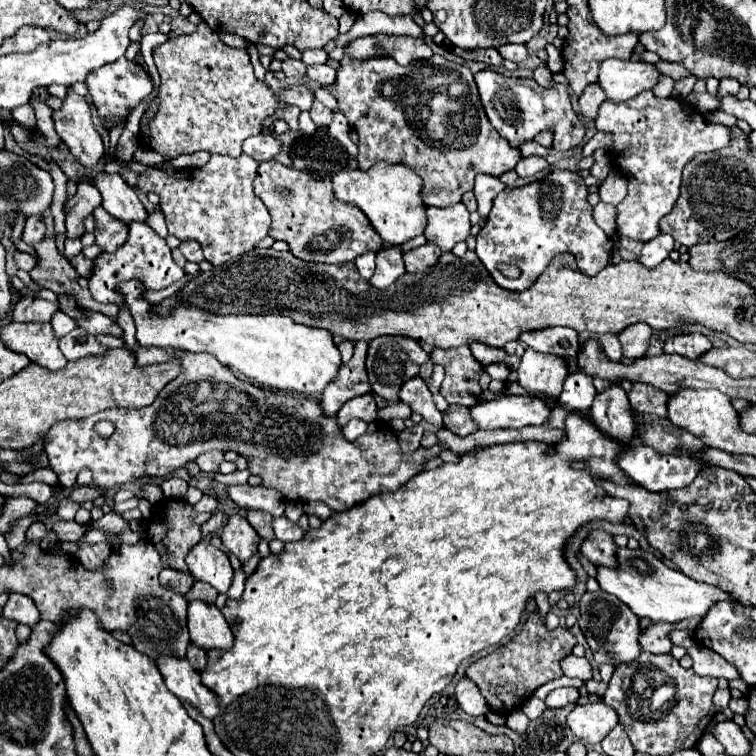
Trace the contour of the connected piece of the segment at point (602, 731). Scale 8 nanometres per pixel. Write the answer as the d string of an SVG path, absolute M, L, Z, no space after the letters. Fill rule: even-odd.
M604 702L578 704L568 714L568 726L584 744L598 746L608 732L618 726L618 716L616 710L608 708Z

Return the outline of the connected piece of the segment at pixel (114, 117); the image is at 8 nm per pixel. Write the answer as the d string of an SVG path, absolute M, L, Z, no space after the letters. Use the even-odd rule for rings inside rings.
M122 56L120 60L112 62L112 64L106 64L94 72L88 74L88 80L86 80L86 86L88 86L88 92L94 100L94 106L98 110L98 118L100 122L104 124L104 128L108 130L108 126L116 126L120 122L126 122L126 118L130 116L130 112L142 104L154 90L152 86L152 78L148 76L148 72L144 70L144 66L136 64L134 60L128 60L126 56Z

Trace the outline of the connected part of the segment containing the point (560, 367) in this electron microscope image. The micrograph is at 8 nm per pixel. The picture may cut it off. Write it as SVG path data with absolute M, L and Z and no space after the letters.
M526 348L522 356L522 364L518 368L518 384L526 392L536 396L558 398L566 376L568 376L568 368L564 358Z

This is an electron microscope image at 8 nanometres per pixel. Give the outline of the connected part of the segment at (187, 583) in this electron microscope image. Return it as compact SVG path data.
M164 568L160 572L160 584L172 592L178 592L178 594L186 594L192 584L194 584L194 578L190 574L182 574L178 570L172 570L172 568Z

